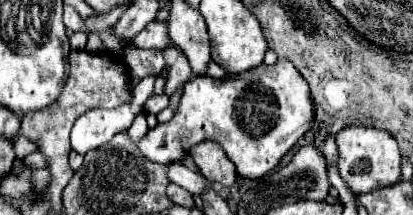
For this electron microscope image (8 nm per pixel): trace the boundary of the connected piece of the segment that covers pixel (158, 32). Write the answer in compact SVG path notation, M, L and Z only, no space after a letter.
M152 21L150 25L146 25L142 29L142 33L138 33L138 37L132 39L132 45L142 47L142 49L158 49L164 51L170 45L170 35L168 35L168 27L164 21Z

